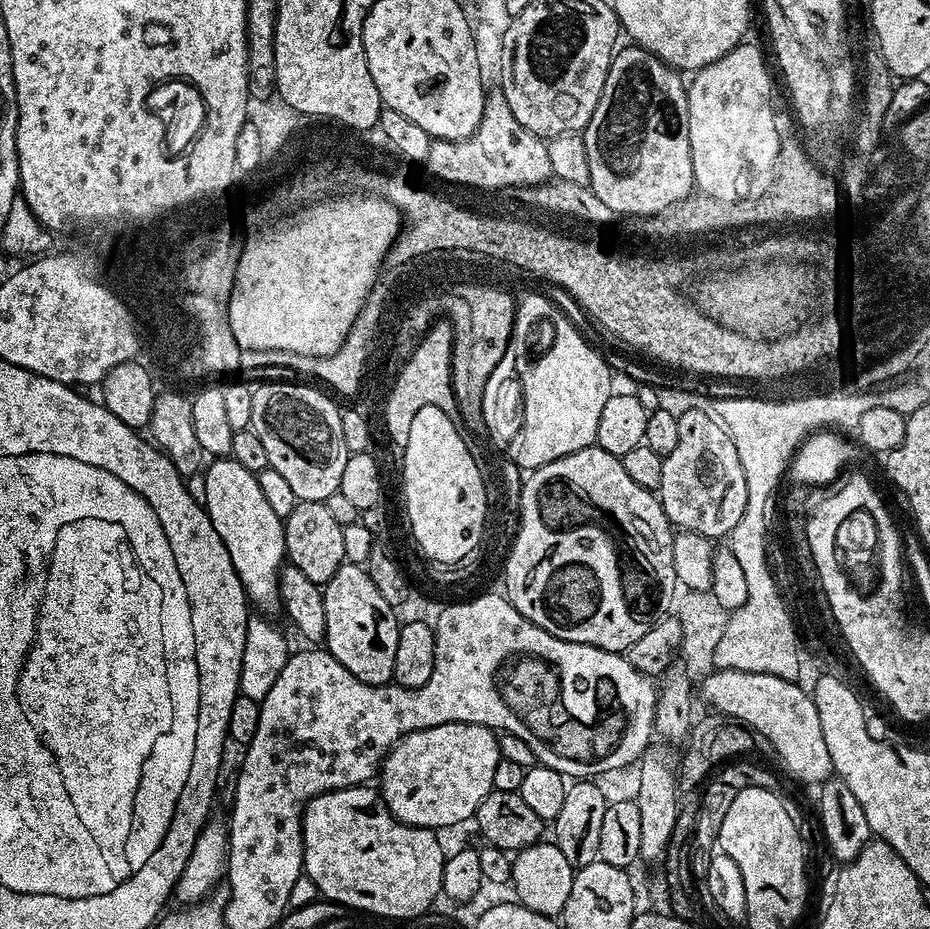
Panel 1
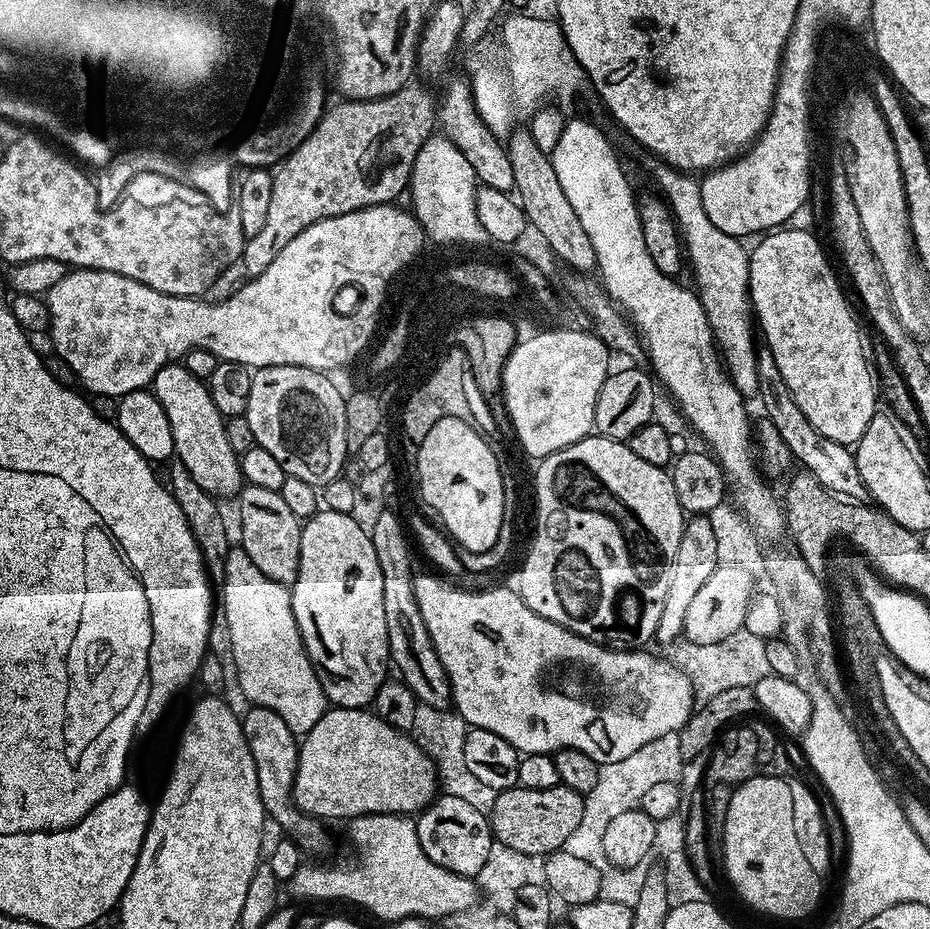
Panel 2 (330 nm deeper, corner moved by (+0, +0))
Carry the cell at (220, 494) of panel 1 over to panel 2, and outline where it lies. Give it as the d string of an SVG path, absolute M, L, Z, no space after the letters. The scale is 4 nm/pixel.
M169 362L162 370L158 370L150 388L162 410L166 410L166 418L170 418L170 430L174 434L176 447L175 459L182 461L190 478L194 478L194 482L198 482L204 492L214 498L235 497L242 488L240 457L237 452L230 450L230 442L226 442L226 418L218 406L214 406L214 398L210 398L207 383L194 378L194 374L190 374L183 363Z

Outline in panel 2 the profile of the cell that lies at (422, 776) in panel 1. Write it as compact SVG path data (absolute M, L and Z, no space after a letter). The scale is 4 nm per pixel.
M329 707L314 722L314 726L299 741L300 757L296 777L292 783L292 801L306 816L321 822L327 820L351 821L353 816L370 814L394 814L407 816L419 814L438 795L438 773L435 764L424 753L407 731L382 722L375 711L368 708Z

